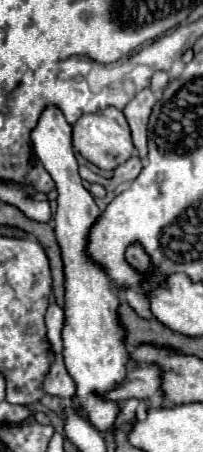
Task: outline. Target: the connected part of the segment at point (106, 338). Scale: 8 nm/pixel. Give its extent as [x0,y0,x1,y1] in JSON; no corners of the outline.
[32,106,128,430]

